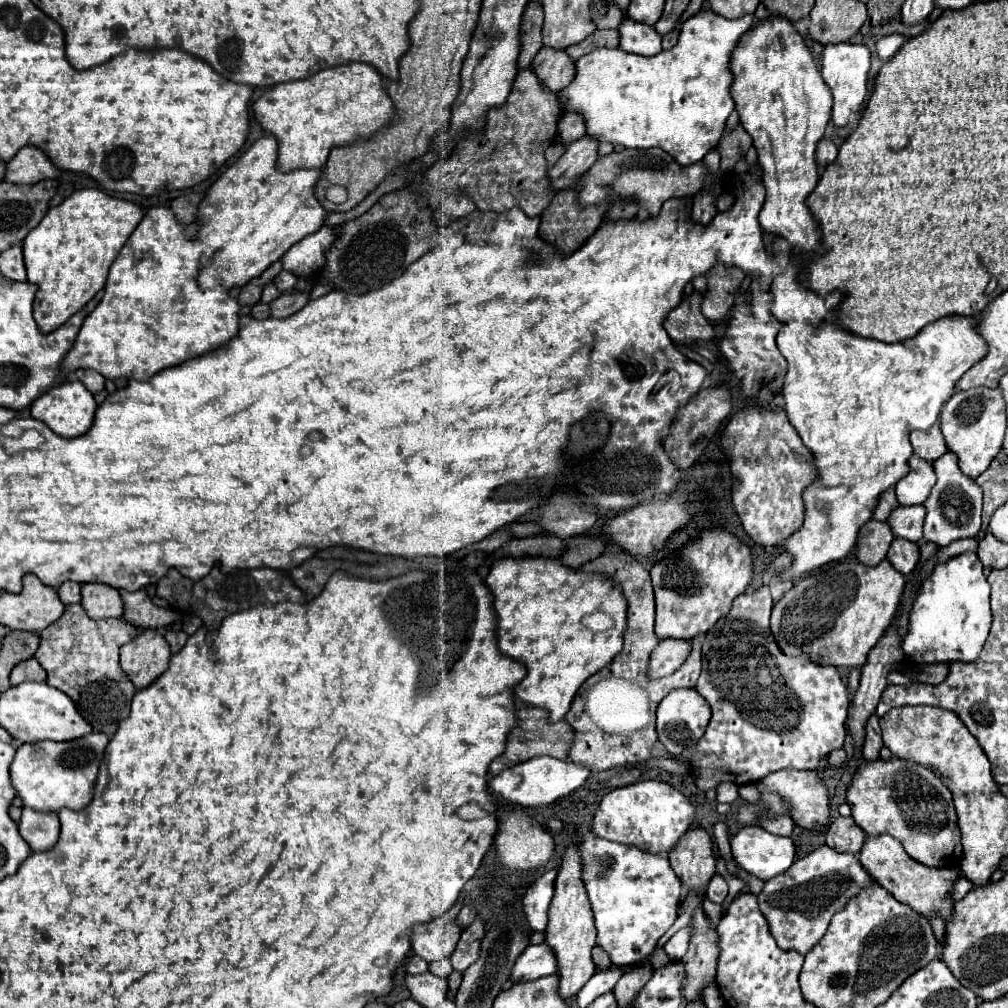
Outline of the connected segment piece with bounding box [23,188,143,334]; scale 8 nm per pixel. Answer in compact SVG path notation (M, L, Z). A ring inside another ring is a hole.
M85 188L85 190L73 192L73 196L69 196L57 208L51 208L47 216L39 222L39 226L35 226L27 234L23 242L23 256L25 256L27 280L37 286L37 296L33 302L33 316L35 316L35 322L39 322L41 334L57 330L105 286L109 266L113 264L119 250L123 248L131 232L137 228L141 218L143 218L143 210L137 204L113 198L95 188L89 188L89 190Z

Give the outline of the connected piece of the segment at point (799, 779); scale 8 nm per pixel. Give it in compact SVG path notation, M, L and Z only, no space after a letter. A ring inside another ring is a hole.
M779 770L779 772L773 772L771 776L765 776L757 784L757 788L761 792L763 792L763 788L771 788L771 792L779 792L781 796L787 796L787 800L791 800L791 808L795 808L795 816L791 816L791 818L795 820L797 826L809 828L815 834L821 834L823 828L827 826L829 794L827 794L825 784L817 776L817 772L811 772L811 770Z

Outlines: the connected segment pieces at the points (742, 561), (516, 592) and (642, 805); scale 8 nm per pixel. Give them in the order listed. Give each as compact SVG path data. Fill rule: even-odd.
M725 530L701 532L695 542L687 544L677 554L677 558L665 558L651 568L657 602L657 638L691 640L697 634L705 634L719 618L729 612L731 602L745 592L751 576L753 556L745 544Z
M501 558L493 564L485 584L493 594L499 652L525 664L527 668L527 676L513 688L515 696L519 696L525 704L545 708L549 712L549 722L563 720L579 686L589 676L605 668L623 648L627 600L623 600L619 586L611 584L611 580L603 580L603 576L587 576L585 572L571 570L553 558Z
M641 780L607 792L593 816L591 832L599 838L637 846L643 852L667 854L695 826L695 806L663 780Z

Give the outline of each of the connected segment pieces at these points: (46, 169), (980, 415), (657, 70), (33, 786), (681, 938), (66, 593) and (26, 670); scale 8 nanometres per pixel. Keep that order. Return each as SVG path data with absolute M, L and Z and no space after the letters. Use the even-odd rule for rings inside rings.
M25 146L5 164L3 180L11 184L37 184L39 180L55 178L57 174L59 170L43 152L39 152L39 148Z
M971 388L965 392L955 392L949 402L943 406L941 416L941 432L945 436L947 448L959 458L959 468L965 476L977 478L987 470L991 460L1001 452L1007 418L1005 404L999 388Z
M599 48L583 58L577 60L577 76L575 80L559 92L559 102L563 104L567 100L567 112L583 112L585 120L587 120L587 132L591 132L591 136L599 136L601 142L611 142L611 144L621 144L625 148L651 148L651 146L657 146L665 152L669 152L681 166L687 166L687 164L695 164L699 160L703 160L703 156L717 146L719 142L719 136L723 134L723 128L727 124L727 116L733 112L735 108L735 102L731 100L731 82L733 82L733 72L729 68L729 62L731 62L731 54L733 52L719 52L719 50L713 50L713 52L691 52L691 54L679 54L679 56L667 56L667 52L673 52L673 50L663 50L655 56L639 56L639 54L631 54L631 52L623 52L621 48Z
M91 732L69 742L35 742L23 744L11 764L11 782L23 806L35 808L37 812L59 812L61 808L83 810L91 798L99 772L103 752L109 738L103 732Z
M681 928L667 944L665 944L665 952L671 960L681 960L683 954L687 952L689 946L689 938L691 938L691 928Z
M63 582L61 588L57 588L57 594L63 604L77 604L77 602L81 602L81 584Z
M35 658L31 660L25 660L21 664L17 664L11 672L11 686L19 686L21 682L43 682L47 676L45 676L45 670L39 666L39 662Z

